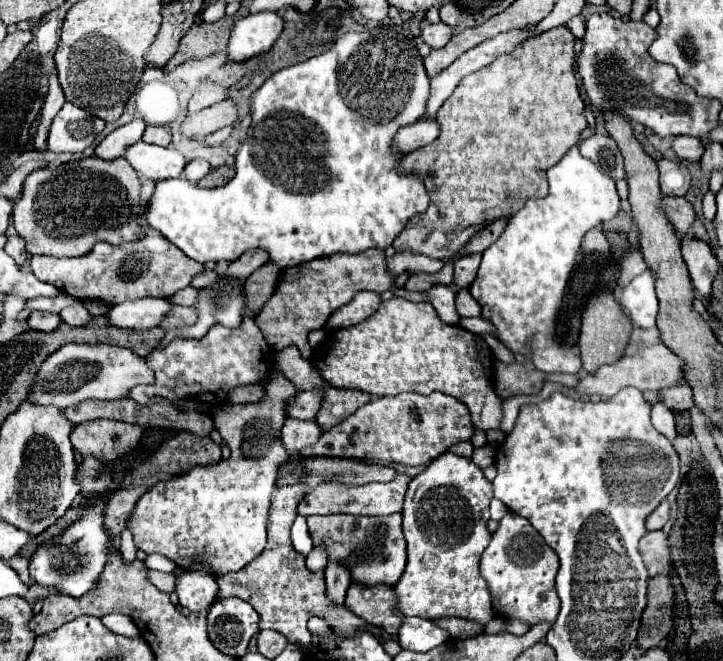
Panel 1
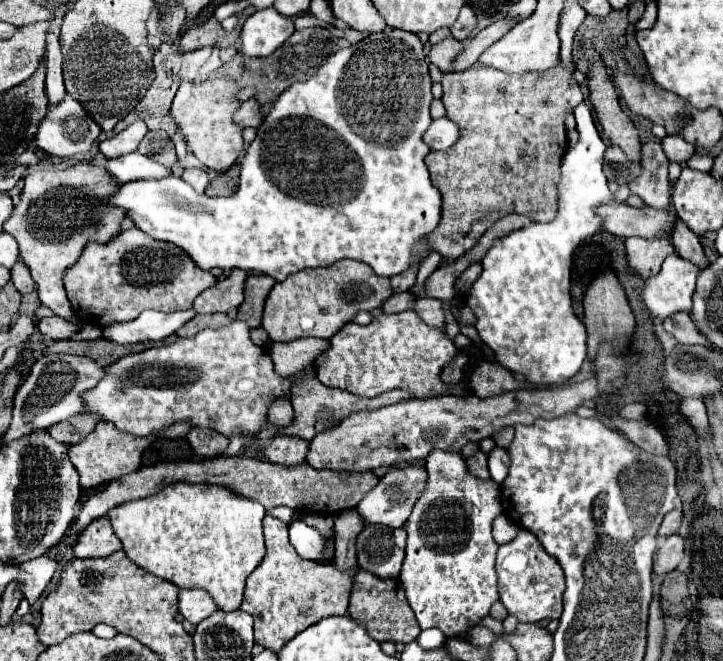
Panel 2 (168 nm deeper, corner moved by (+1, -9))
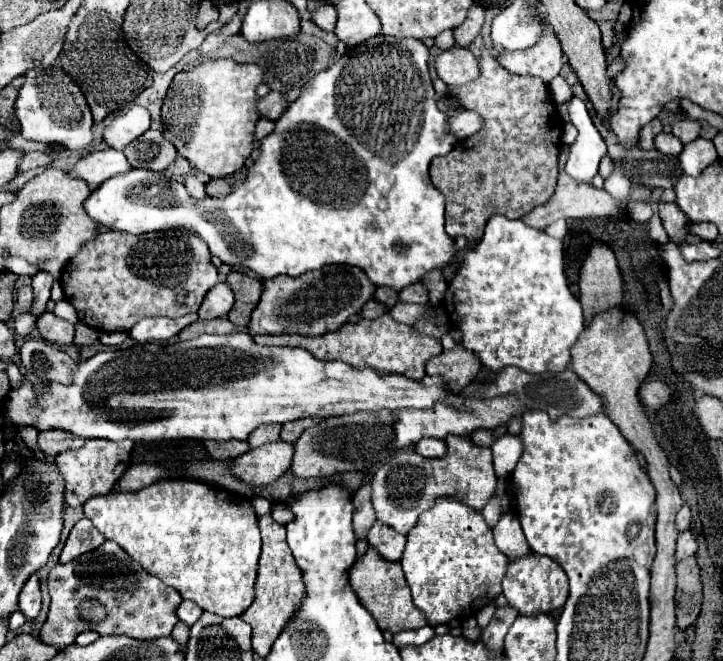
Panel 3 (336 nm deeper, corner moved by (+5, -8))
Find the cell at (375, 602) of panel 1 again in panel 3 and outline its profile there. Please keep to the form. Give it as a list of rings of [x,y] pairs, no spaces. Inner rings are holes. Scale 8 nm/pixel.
[[[368,548],[366,554],[350,568],[350,586],[356,592],[360,604],[376,618],[376,624],[382,628],[382,632],[398,634],[426,626],[424,614],[412,604],[410,588],[402,574],[400,562],[388,562],[380,558],[372,548]]]

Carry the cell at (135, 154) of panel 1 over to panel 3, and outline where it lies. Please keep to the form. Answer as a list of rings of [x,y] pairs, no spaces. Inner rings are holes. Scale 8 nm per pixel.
[[[102,150],[102,152],[92,152],[86,158],[82,158],[72,170],[70,176],[82,178],[88,182],[88,186],[94,190],[102,182],[106,182],[112,176],[120,176],[124,172],[130,172],[132,164],[128,164],[128,158],[124,156],[122,150]]]

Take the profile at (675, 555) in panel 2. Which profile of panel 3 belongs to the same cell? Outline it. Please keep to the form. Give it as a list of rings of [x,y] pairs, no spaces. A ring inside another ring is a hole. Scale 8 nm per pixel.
[[[684,530],[678,534],[678,540],[676,540],[676,560],[684,560],[688,556],[692,556],[696,552],[696,538],[692,536],[690,530]]]

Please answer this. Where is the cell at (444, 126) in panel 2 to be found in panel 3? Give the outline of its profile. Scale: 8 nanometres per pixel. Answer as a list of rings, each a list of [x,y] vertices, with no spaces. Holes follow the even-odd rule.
[[[458,110],[458,114],[448,118],[448,132],[452,132],[452,136],[456,136],[458,140],[472,136],[476,130],[480,130],[480,126],[482,126],[482,120],[476,112]]]

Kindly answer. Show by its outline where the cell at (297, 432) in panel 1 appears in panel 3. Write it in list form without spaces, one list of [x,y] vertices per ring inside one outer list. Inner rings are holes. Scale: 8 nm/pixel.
[[[278,440],[260,448],[252,448],[240,458],[236,458],[232,464],[232,472],[240,480],[250,482],[254,486],[270,484],[290,468],[292,456],[294,444]]]

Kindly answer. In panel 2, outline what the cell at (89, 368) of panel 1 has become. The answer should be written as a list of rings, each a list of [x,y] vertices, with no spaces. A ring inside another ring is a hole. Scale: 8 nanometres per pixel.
[[[44,353],[32,365],[28,379],[22,383],[14,397],[14,419],[10,423],[8,433],[2,437],[4,443],[26,437],[34,431],[48,429],[50,425],[72,417],[74,413],[84,411],[84,401],[80,401],[82,393],[96,387],[96,383],[104,377],[102,365],[90,361],[88,357],[62,355],[62,353]]]

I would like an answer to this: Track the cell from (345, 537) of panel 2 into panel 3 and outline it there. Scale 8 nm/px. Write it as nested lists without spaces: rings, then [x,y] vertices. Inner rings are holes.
[[[370,478],[368,482],[356,492],[356,496],[352,496],[352,504],[354,504],[354,518],[352,518],[352,526],[354,526],[354,534],[356,538],[366,538],[368,528],[372,528],[376,514],[370,502]]]

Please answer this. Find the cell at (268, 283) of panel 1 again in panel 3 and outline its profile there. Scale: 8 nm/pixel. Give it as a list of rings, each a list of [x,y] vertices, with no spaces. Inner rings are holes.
[[[230,272],[226,276],[226,282],[228,282],[228,286],[232,288],[232,292],[236,296],[236,304],[230,310],[228,320],[234,326],[242,326],[244,328],[250,322],[250,314],[252,314],[252,310],[256,308],[256,304],[260,300],[264,284],[262,284],[260,278],[248,276],[244,272]]]

